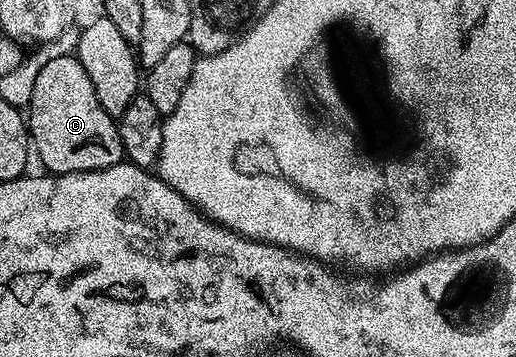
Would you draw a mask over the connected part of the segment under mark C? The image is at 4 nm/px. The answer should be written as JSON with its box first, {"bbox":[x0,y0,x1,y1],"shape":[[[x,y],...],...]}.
{"bbox":[26,55,124,174],"shape":[[[65,55],[46,63],[34,82],[33,95],[27,98],[26,120],[35,156],[49,174],[89,173],[121,164],[124,148],[117,118],[108,114],[94,95],[94,83],[75,56]]]}

